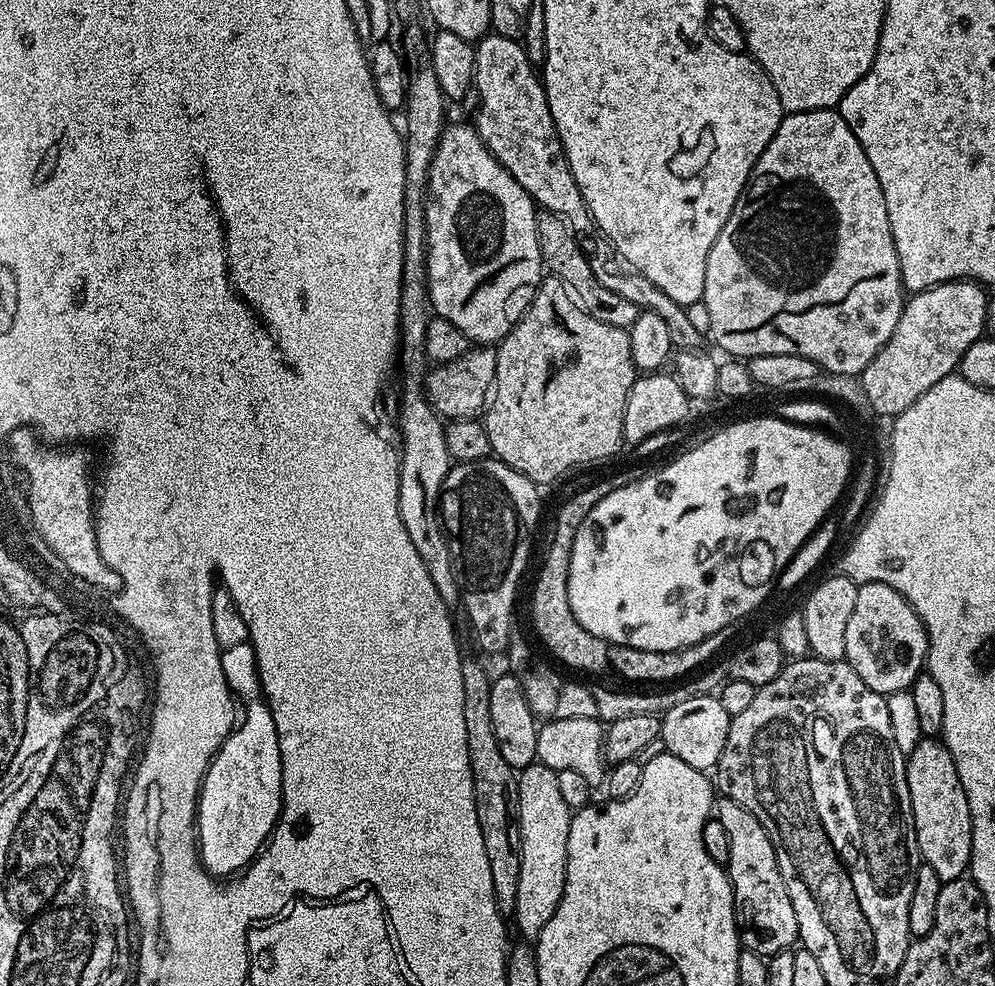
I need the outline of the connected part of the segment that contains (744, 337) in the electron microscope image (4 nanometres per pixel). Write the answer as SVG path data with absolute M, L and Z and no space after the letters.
M830 108L787 113L774 138L770 138L766 150L762 150L758 162L752 167L750 178L734 210L730 210L730 218L726 218L726 226L722 226L718 238L714 238L714 246L710 246L710 258L706 258L703 299L706 311L710 313L710 330L707 335L726 352L724 354L732 358L802 354L802 358L816 363L825 373L859 377L875 355L886 346L890 334L894 334L894 326L898 326L905 299L906 289L900 283L898 250L894 246L894 234L890 230L890 214L886 214L886 198L882 194L878 174L874 174L874 166L870 166L870 158L866 158L866 150L862 150L858 138L854 138L854 130L846 126L839 111Z

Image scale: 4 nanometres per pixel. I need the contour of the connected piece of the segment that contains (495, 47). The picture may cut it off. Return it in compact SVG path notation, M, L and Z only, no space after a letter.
M495 34L480 39L475 45L471 87L474 94L476 92L474 127L478 138L506 170L512 169L512 158L560 158L558 146L564 146L564 141L558 138L554 116L550 114L550 106L546 102L544 81L537 65L532 63L520 40L511 40Z

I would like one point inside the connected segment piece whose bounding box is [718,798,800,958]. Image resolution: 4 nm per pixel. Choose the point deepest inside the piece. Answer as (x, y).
(765, 919)

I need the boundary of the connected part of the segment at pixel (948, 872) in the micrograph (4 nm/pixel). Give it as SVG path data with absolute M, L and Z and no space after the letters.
M922 738L916 743L914 750L907 753L904 769L906 782L910 786L910 806L921 861L931 866L934 874L938 874L942 882L961 879L969 871L972 863L972 819L966 790L958 778L958 766L954 766L950 750L945 746L943 739Z

